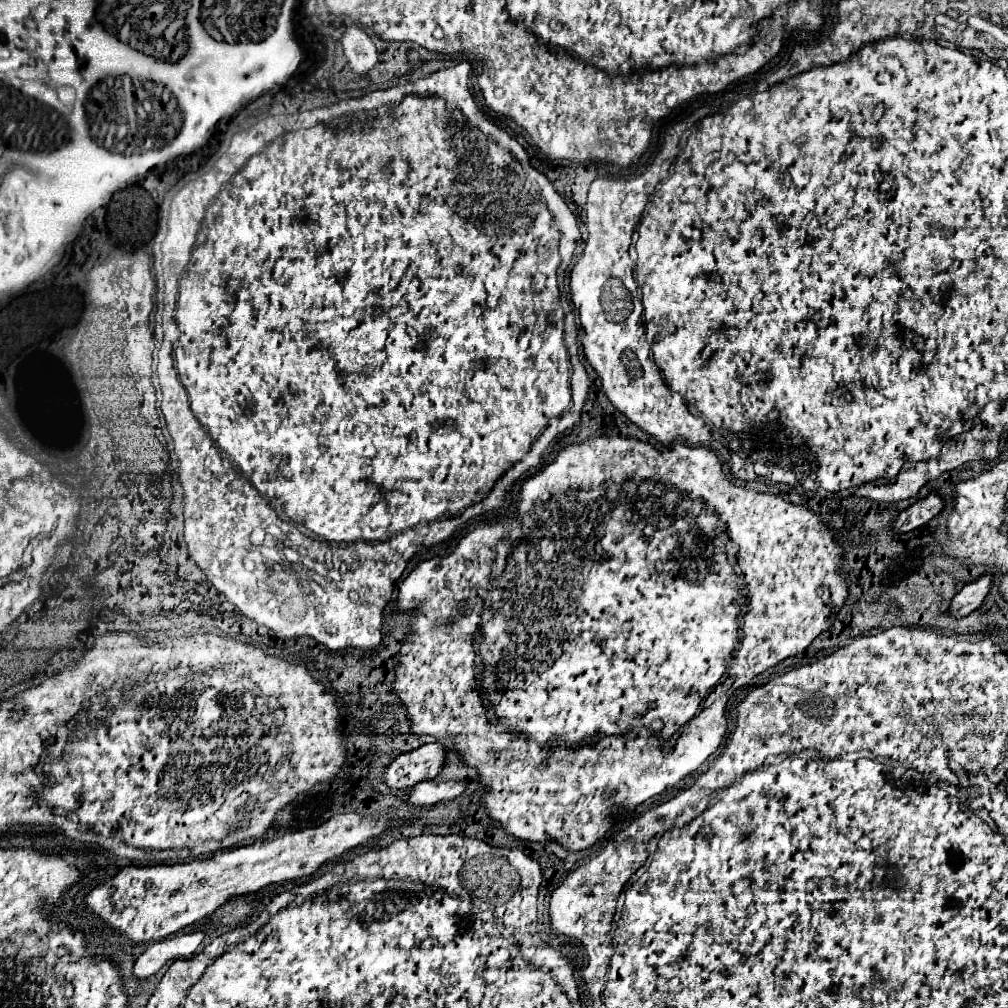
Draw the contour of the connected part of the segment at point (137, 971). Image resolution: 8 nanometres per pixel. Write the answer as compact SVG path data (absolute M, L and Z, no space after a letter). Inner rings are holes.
M184 933L172 939L164 939L158 941L154 945L150 945L134 963L134 975L138 979L148 979L150 975L154 975L162 965L166 965L172 959L180 959L180 957L190 957L198 945L202 943L204 933Z

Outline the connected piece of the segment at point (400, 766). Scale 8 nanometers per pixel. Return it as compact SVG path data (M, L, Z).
M428 743L416 751L398 755L384 775L392 789L410 789L420 781L432 781L444 765L444 749L438 743Z

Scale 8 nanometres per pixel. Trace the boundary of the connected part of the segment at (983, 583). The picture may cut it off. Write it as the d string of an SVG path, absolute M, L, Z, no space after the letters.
M984 575L980 579L976 579L974 583L970 585L964 585L964 589L952 599L952 605L950 605L950 615L954 619L962 619L966 615L970 615L974 609L978 609L988 593L992 585L992 579L990 575Z

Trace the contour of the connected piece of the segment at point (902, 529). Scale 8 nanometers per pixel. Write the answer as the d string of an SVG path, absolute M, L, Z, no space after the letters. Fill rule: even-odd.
M930 493L926 499L916 501L908 509L904 509L892 523L892 533L908 533L922 525L926 525L936 513L942 509L942 499L936 493Z

